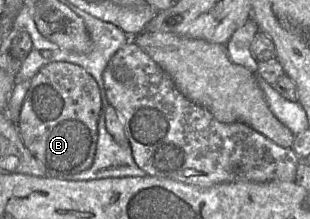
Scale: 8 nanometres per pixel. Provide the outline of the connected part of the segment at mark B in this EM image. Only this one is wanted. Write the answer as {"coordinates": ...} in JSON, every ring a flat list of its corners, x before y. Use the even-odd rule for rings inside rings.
{"coordinates":[[52,61,30,80,18,130,25,147,44,165,46,176,70,179,94,161,102,111,98,84,86,70,74,63]]}

